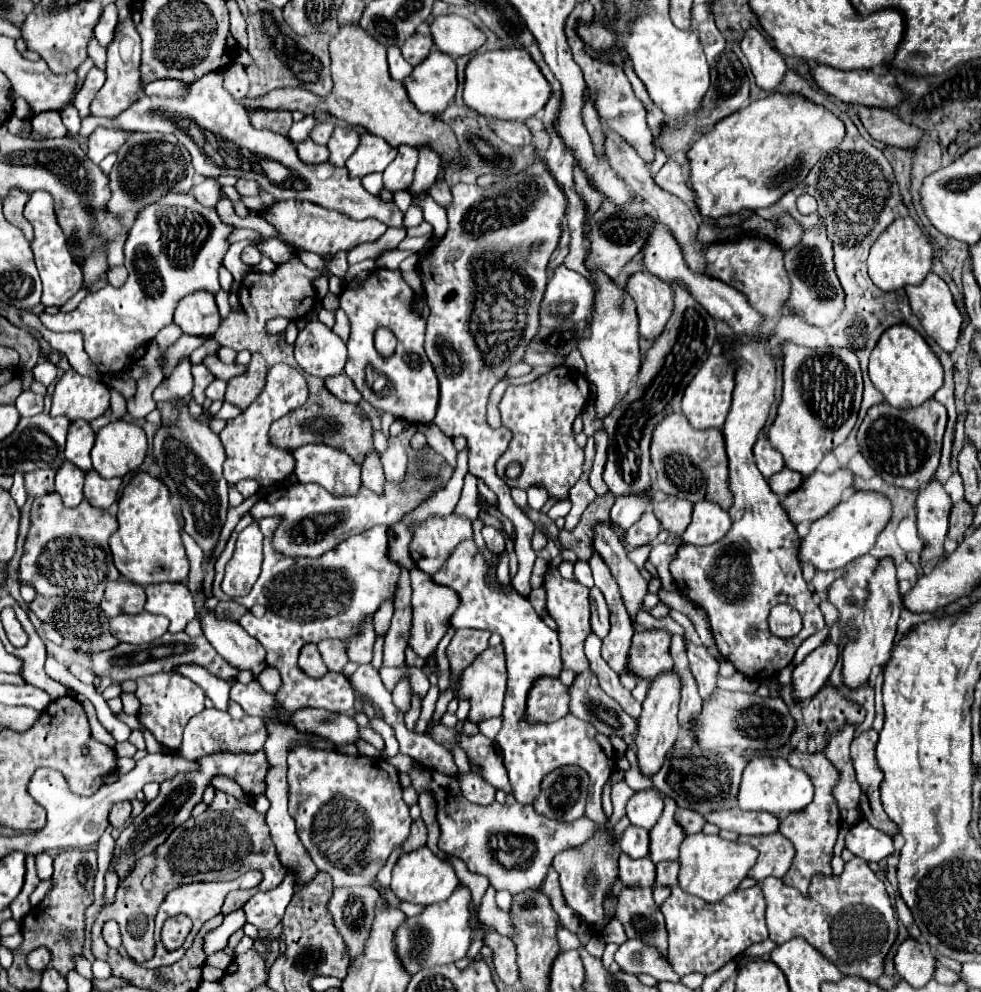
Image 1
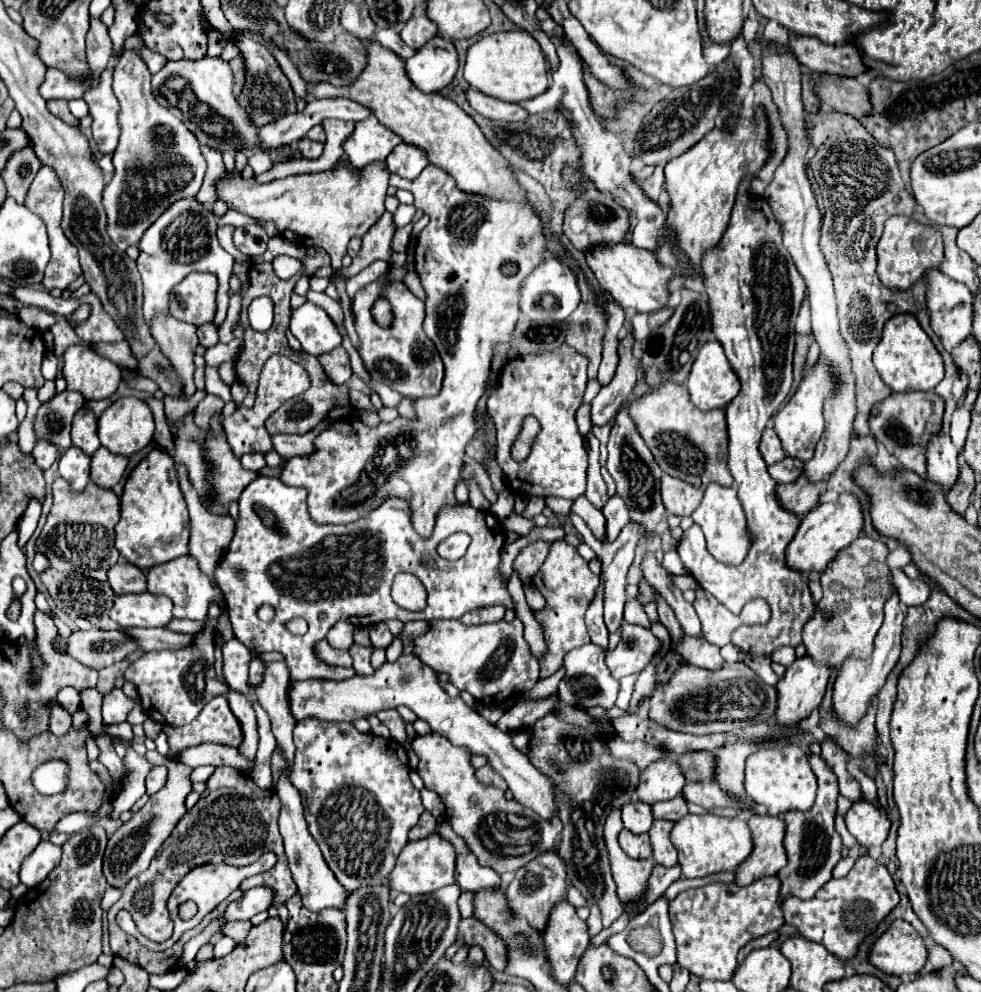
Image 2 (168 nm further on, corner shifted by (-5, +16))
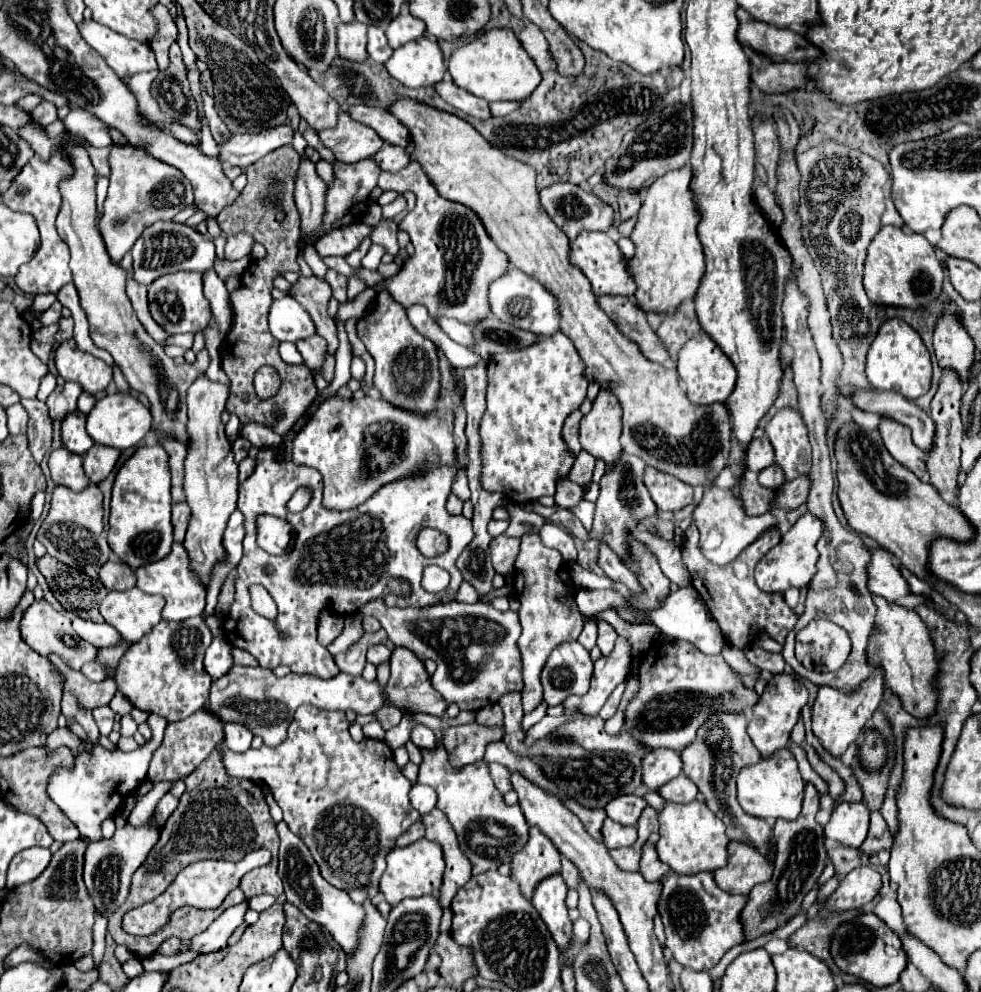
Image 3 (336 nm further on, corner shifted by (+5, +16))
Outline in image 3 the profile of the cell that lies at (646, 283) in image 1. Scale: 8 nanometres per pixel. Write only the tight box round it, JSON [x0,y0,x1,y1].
[570,232,634,296]

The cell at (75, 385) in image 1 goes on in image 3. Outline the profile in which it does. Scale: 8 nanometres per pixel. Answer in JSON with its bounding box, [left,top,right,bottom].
[54,340,112,394]

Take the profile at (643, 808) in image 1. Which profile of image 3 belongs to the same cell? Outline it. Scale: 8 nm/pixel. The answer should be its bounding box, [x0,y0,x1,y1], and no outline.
[642,748,682,790]

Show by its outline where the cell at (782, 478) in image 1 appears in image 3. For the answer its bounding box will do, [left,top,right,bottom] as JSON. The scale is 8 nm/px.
[758,464,784,490]

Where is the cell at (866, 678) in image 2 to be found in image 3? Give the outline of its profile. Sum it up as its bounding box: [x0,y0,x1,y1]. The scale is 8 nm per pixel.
[812,668,884,758]

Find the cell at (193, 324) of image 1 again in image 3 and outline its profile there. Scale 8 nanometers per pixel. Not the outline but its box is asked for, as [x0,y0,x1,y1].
[148,272,212,334]

